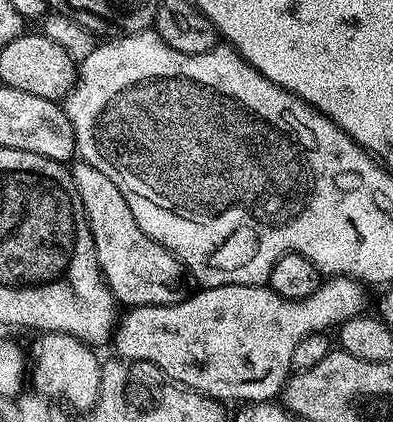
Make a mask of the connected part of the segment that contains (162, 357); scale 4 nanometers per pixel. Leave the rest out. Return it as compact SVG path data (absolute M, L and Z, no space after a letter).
M332 275L327 279L321 280L319 287L310 295L300 299L286 299L278 295L274 290L269 289L267 284L263 285L223 285L222 287L201 288L200 293L185 296L184 300L176 305L138 305L127 310L128 313L119 318L118 324L114 330L114 346L121 358L126 361L149 361L158 367L169 382L177 385L183 385L186 389L193 389L195 393L207 393L209 397L216 398L221 403L227 401L248 401L247 403L268 403L281 396L284 388L284 382L288 380L293 372L292 356L294 347L311 333L324 333L328 328L339 327L344 321L361 316L365 312L364 308L364 289L365 286L354 277L345 277L343 275Z

